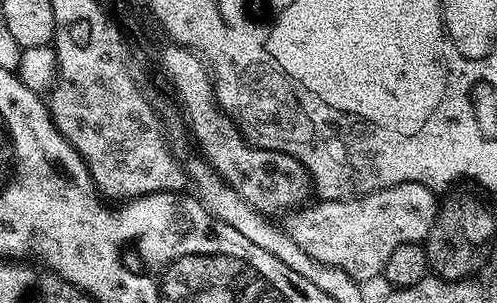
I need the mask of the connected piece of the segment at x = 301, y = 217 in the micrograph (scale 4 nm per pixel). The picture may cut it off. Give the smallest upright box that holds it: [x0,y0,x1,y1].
[283,184,439,284]

